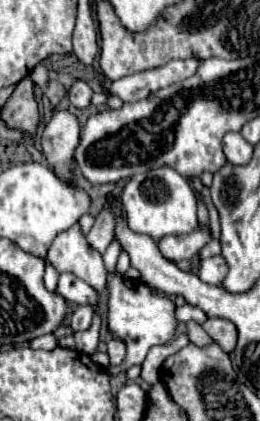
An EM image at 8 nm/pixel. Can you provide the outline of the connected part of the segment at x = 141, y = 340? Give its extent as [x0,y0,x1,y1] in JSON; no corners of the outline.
[107,275,177,369]

